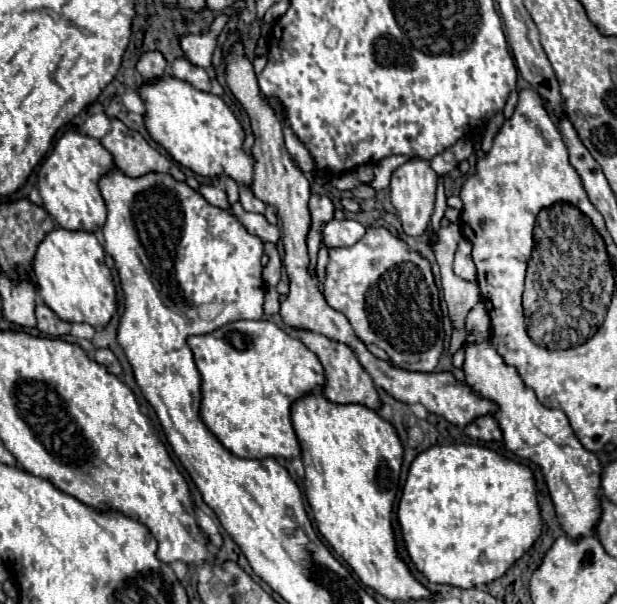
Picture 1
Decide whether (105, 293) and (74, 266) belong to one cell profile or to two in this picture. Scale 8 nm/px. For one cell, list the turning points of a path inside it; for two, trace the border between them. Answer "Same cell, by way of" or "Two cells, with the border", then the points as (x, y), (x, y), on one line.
Same cell, by way of (92, 264)

